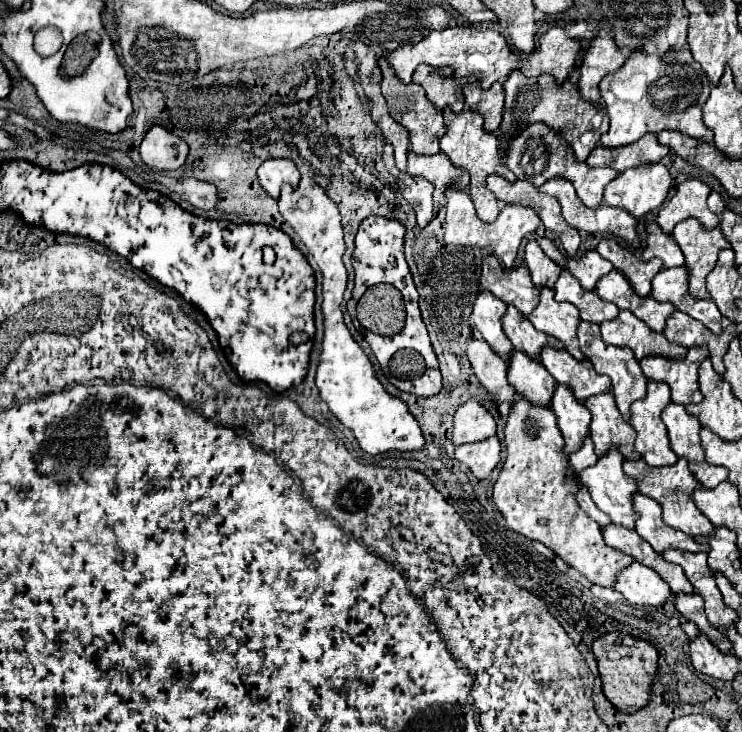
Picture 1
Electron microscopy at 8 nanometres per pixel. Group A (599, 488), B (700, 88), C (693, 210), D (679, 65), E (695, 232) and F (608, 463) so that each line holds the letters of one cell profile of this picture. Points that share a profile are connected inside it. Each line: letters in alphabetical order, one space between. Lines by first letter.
A F
B D
C
E

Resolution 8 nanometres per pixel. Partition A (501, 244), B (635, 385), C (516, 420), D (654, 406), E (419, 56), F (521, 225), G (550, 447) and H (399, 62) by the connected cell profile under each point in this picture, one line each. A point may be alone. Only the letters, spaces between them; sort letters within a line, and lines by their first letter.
A F
B
C G
D
E H

